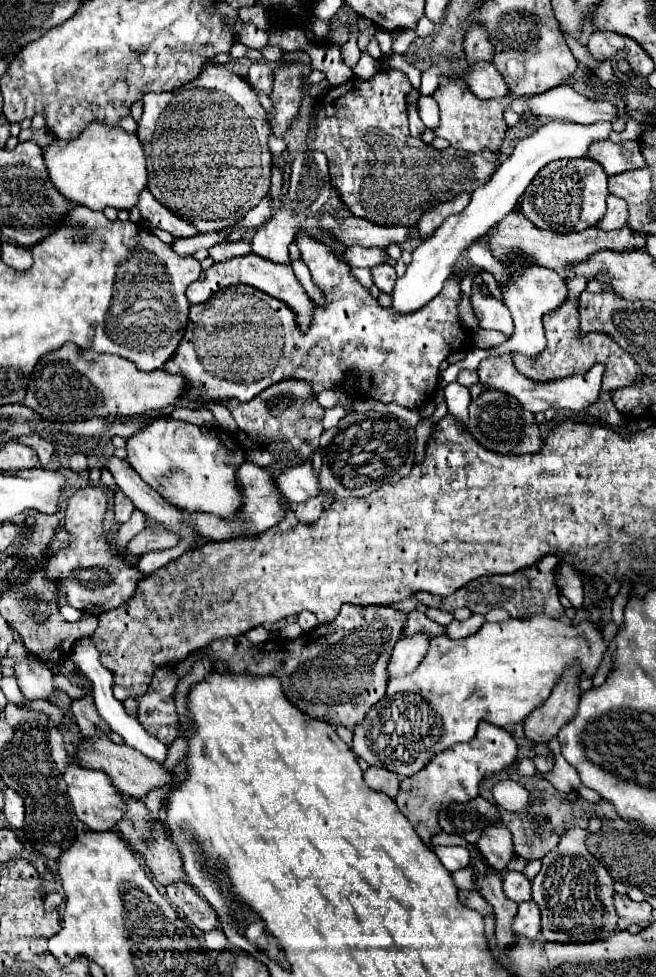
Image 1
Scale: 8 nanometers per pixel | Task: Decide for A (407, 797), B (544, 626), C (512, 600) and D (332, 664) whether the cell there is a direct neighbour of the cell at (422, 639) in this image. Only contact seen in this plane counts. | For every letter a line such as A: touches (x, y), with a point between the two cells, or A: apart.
A: apart
B: touches (418, 665)
C: apart
D: touches (390, 656)

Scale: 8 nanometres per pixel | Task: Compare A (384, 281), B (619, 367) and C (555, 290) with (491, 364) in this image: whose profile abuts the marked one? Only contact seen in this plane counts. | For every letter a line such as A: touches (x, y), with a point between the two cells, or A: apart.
A: apart
B: touches (565, 376)
C: touches (493, 355)

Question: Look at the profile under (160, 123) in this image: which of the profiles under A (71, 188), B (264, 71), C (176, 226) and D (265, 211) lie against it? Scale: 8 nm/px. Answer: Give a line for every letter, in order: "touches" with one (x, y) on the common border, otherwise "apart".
A: touches (144, 158)
B: touches (250, 83)
C: touches (170, 211)
D: touches (250, 210)

